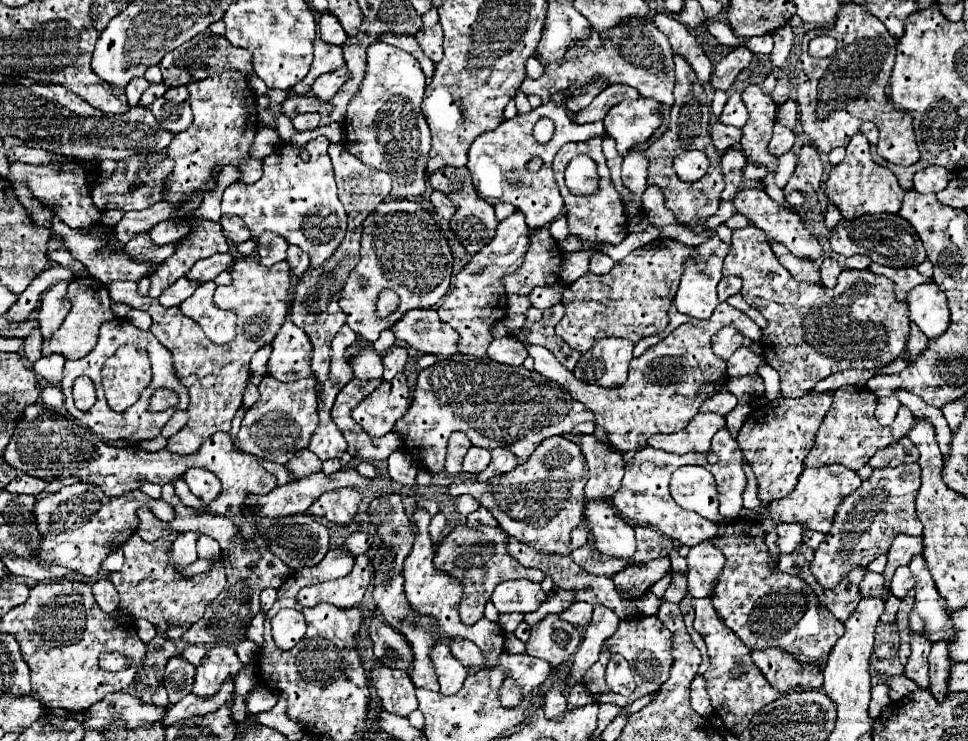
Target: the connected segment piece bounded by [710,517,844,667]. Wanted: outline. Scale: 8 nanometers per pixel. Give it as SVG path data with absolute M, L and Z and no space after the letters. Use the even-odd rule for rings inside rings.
M738 517L724 527L722 535L710 539L726 557L712 603L722 621L746 643L750 651L782 647L794 653L802 663L824 667L828 651L838 641L838 635L844 633L844 627L818 603L808 583L772 567L774 557L768 553L764 537L766 533L756 519Z

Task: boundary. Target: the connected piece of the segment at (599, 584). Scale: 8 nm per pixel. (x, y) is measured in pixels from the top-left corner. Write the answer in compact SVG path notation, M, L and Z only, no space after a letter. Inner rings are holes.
M510 537L510 543L508 543L508 553L514 555L524 567L536 567L540 569L544 575L552 577L554 579L554 587L562 587L562 589L568 589L568 591L574 591L574 601L586 601L586 603L602 603L606 605L608 609L612 609L620 619L628 619L628 617L634 617L636 615L636 603L632 599L622 599L612 583L610 577L598 577L598 575L590 575L586 573L582 567L578 567L570 555L542 555L542 551L534 551L534 547L526 545L526 543L520 543L518 539Z

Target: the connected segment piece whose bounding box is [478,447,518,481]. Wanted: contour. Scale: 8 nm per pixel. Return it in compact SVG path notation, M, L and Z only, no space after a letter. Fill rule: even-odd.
M496 447L492 451L490 465L482 473L478 473L478 479L480 481L488 481L490 477L494 477L498 473L506 473L506 471L514 469L516 465L518 465L518 459L514 459L512 451L506 451L506 447Z

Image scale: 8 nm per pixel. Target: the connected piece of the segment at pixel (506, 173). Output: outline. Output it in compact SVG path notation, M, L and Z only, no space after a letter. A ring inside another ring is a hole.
M550 101L550 103L540 105L538 109L532 109L530 113L518 113L512 119L504 119L500 123L500 127L496 127L494 131L486 131L486 133L478 135L478 139L474 139L474 143L468 151L466 167L472 173L472 181L474 181L474 187L480 197L484 197L488 203L498 203L498 201L512 203L516 209L520 209L526 215L526 223L530 229L540 229L540 227L546 227L548 223L552 223L564 207L564 199L562 199L560 189L552 175L552 157L568 141L586 141L590 137L604 135L604 133L606 131L604 131L602 121L584 123L584 125L574 123L574 119L568 115L568 111L562 103ZM542 117L556 121L554 137L546 145L538 145L536 139L532 137L532 127ZM532 157L540 157L544 161L544 165L538 173L530 173L526 169L526 163Z

